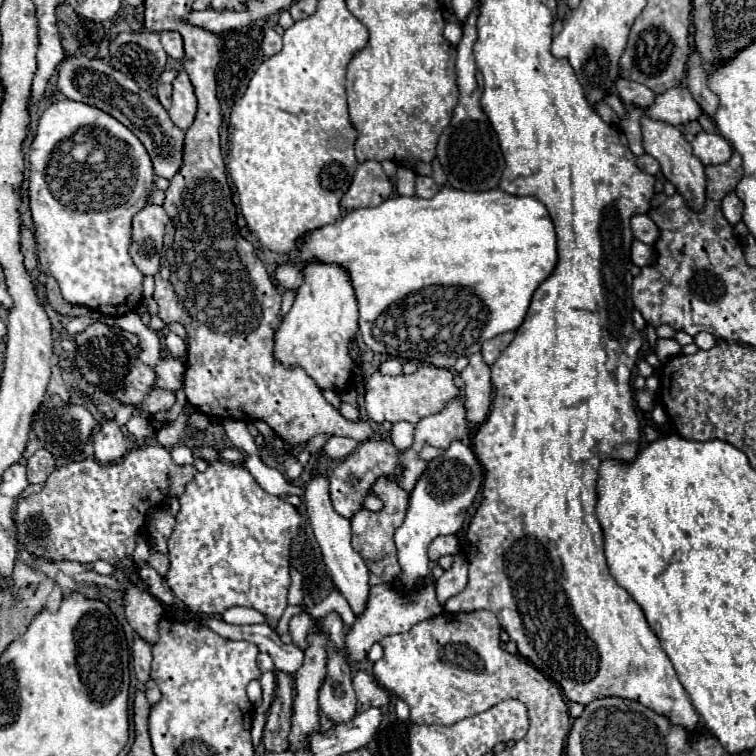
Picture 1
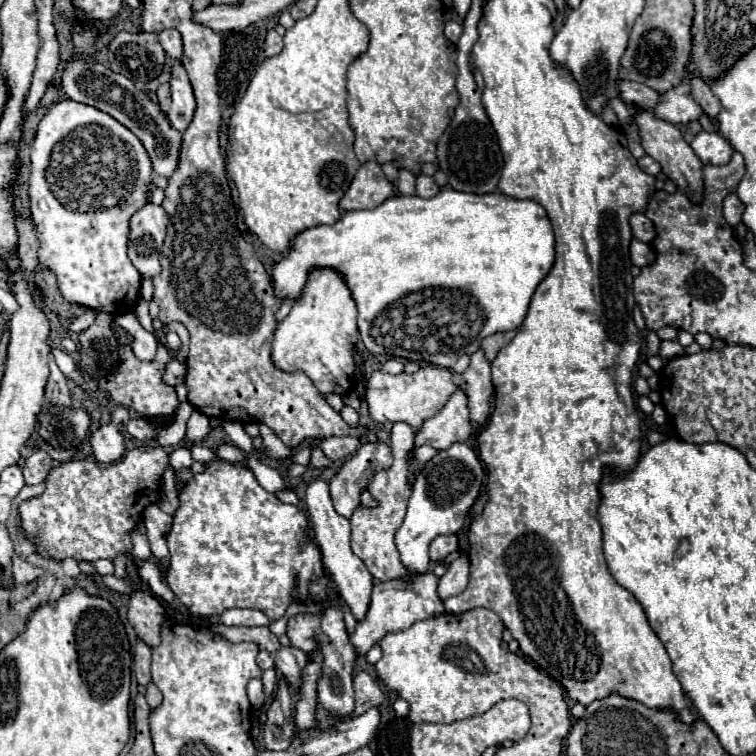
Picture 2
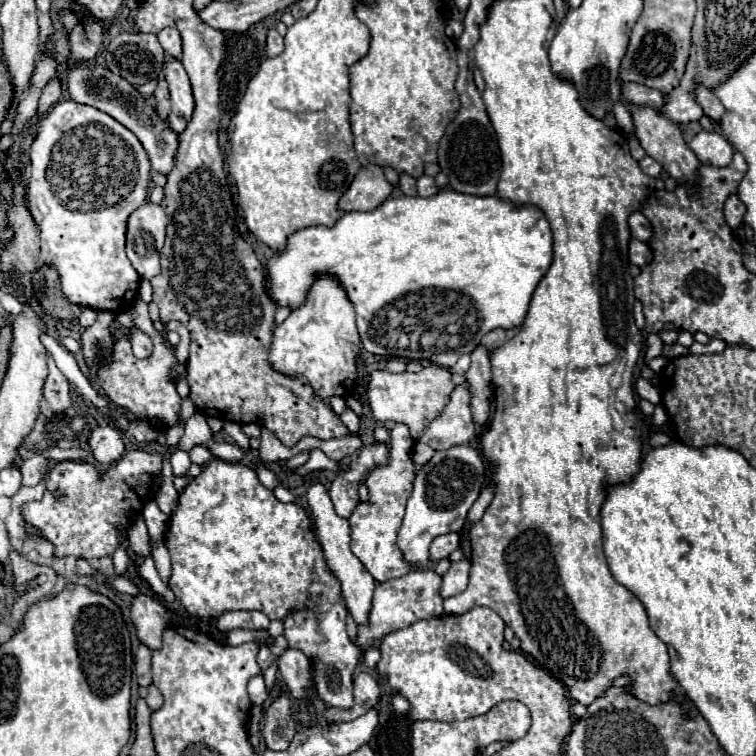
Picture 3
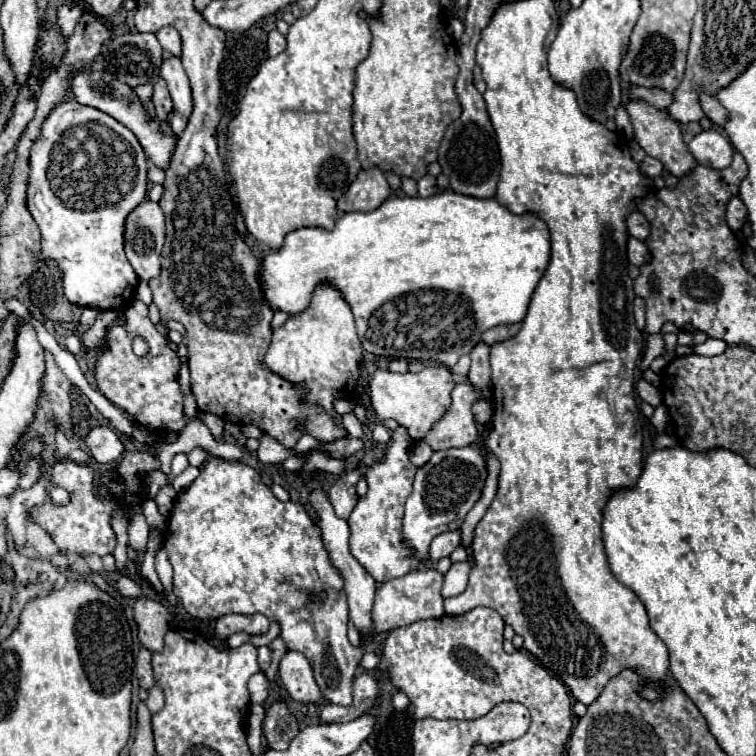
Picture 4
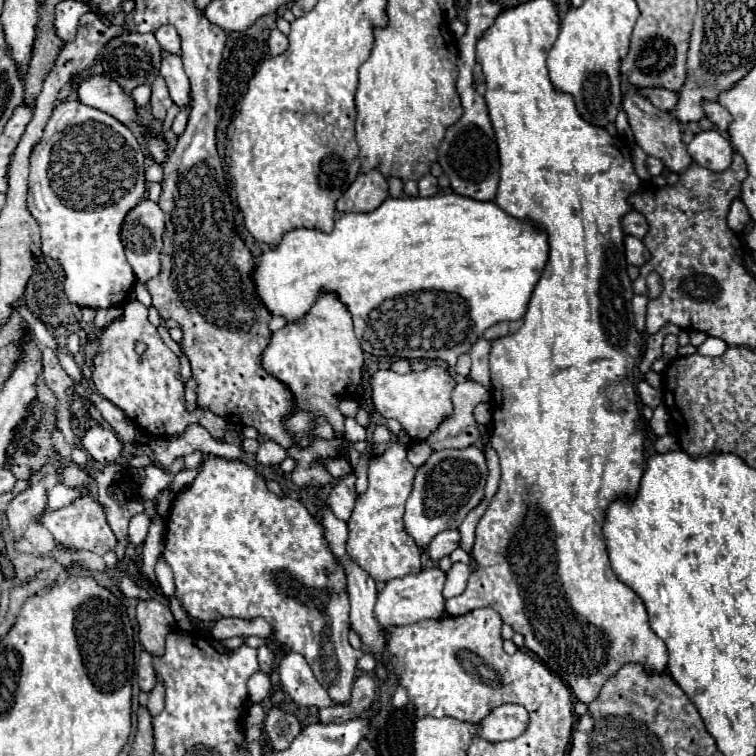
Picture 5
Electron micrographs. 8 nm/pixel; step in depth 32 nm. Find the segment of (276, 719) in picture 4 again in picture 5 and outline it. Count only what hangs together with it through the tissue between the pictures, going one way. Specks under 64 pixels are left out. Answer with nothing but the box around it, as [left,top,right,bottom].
[264,706,302,750]

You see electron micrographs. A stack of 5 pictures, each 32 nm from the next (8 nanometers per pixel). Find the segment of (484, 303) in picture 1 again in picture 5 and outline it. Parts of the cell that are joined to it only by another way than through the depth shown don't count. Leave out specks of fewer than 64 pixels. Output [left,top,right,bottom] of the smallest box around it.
[252,192,548,366]

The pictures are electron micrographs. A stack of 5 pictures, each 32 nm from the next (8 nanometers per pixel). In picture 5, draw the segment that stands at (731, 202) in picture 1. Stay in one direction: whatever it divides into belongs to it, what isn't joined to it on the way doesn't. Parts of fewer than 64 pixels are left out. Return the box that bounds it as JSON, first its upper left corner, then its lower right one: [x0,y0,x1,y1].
[728,200,750,234]

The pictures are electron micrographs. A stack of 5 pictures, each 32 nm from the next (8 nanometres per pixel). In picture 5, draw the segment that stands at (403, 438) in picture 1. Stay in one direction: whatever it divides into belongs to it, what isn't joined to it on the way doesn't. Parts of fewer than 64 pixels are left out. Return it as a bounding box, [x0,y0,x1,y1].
[346,442,422,582]

